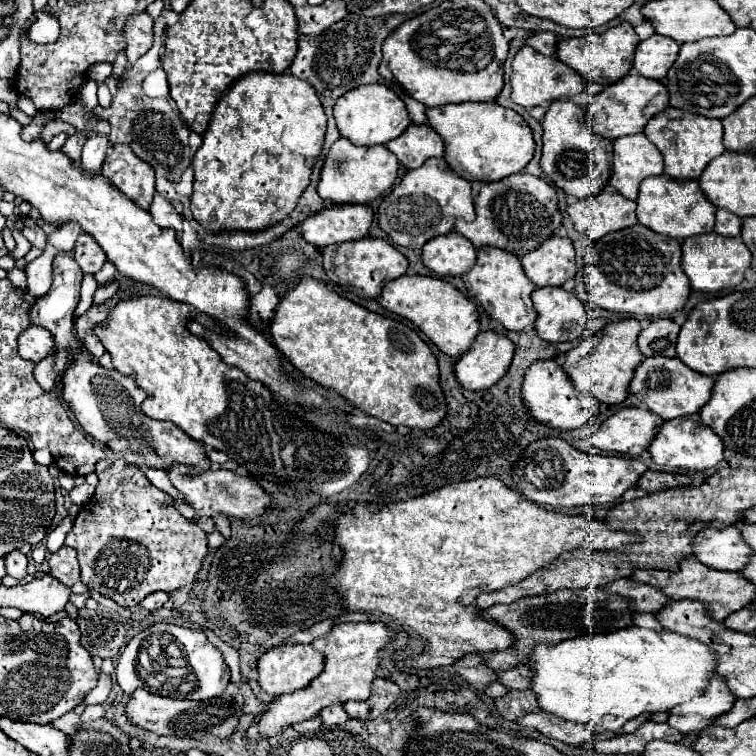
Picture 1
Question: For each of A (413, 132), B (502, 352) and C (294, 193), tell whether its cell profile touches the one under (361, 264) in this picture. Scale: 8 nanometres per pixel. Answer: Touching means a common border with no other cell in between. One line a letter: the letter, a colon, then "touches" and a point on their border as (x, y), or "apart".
A: apart
B: apart
C: apart

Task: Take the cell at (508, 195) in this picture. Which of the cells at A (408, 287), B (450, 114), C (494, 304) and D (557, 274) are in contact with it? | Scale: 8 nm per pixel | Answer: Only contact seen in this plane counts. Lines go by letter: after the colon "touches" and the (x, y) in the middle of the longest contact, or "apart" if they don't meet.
A: apart
B: touches (498, 180)
C: touches (499, 248)
D: touches (538, 247)

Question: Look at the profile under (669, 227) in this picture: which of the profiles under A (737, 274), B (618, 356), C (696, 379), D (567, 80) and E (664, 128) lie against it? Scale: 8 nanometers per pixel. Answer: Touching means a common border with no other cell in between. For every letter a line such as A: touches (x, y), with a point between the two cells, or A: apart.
A: touches (697, 234)
B: apart
C: apart
D: apart
E: touches (679, 179)

